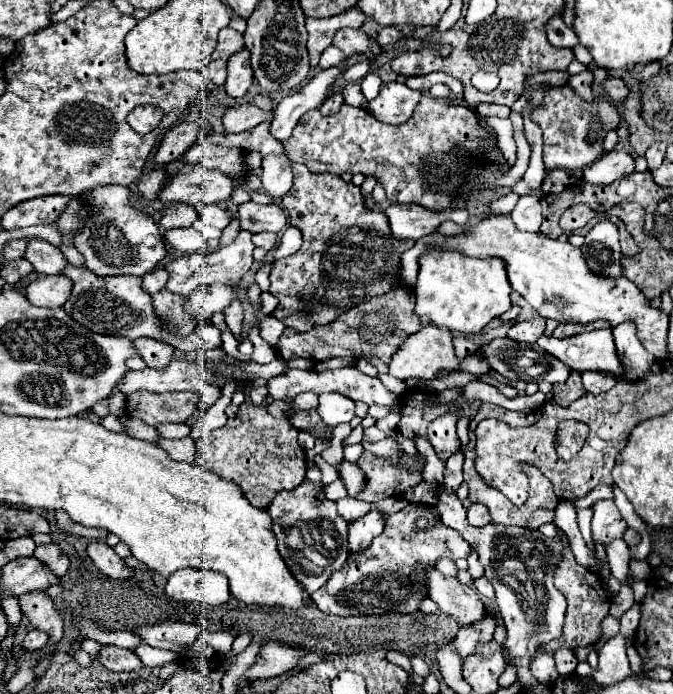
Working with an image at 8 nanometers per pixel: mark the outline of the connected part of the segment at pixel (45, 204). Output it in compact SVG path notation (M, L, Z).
M42 196L16 204L2 216L2 228L14 230L36 224L52 224L66 208L66 202L68 196Z

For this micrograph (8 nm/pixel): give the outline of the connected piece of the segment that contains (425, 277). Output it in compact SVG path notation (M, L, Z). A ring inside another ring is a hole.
M428 250L420 258L420 274L414 286L416 312L432 324L460 334L480 334L482 328L510 310L510 282L500 258L468 258L450 250Z

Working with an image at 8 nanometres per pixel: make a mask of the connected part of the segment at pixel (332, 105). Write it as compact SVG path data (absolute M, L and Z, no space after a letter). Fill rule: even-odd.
M332 94L330 98L326 98L326 102L322 104L322 108L320 108L320 112L322 112L322 116L330 116L330 114L336 114L338 110L340 110L340 106L344 104L344 98L342 98L342 94Z

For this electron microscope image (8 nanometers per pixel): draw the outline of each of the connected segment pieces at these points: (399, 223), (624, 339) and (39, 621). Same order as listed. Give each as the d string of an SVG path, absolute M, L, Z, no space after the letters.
M392 204L386 208L386 216L392 236L410 240L418 240L422 236L432 234L444 220L452 220L464 226L470 218L470 214L464 208L454 208L434 214L432 210L426 210L424 206L418 204Z
M622 322L614 326L612 332L614 332L616 350L618 354L622 354L622 360L626 362L626 368L630 370L630 374L626 374L626 380L642 378L642 374L646 374L646 370L650 370L650 366L654 364L654 356L650 356L646 348L642 346L642 342L638 340L636 324Z
M30 592L30 594L22 594L20 608L22 608L22 612L24 612L24 614L26 614L30 620L32 620L32 624L34 624L36 628L40 628L40 630L44 630L44 632L48 634L48 644L46 644L44 648L48 648L48 646L58 646L58 644L62 642L62 638L64 638L62 616L60 616L60 612L58 612L56 604L50 600L50 596L46 596L46 594L42 594L42 592Z

